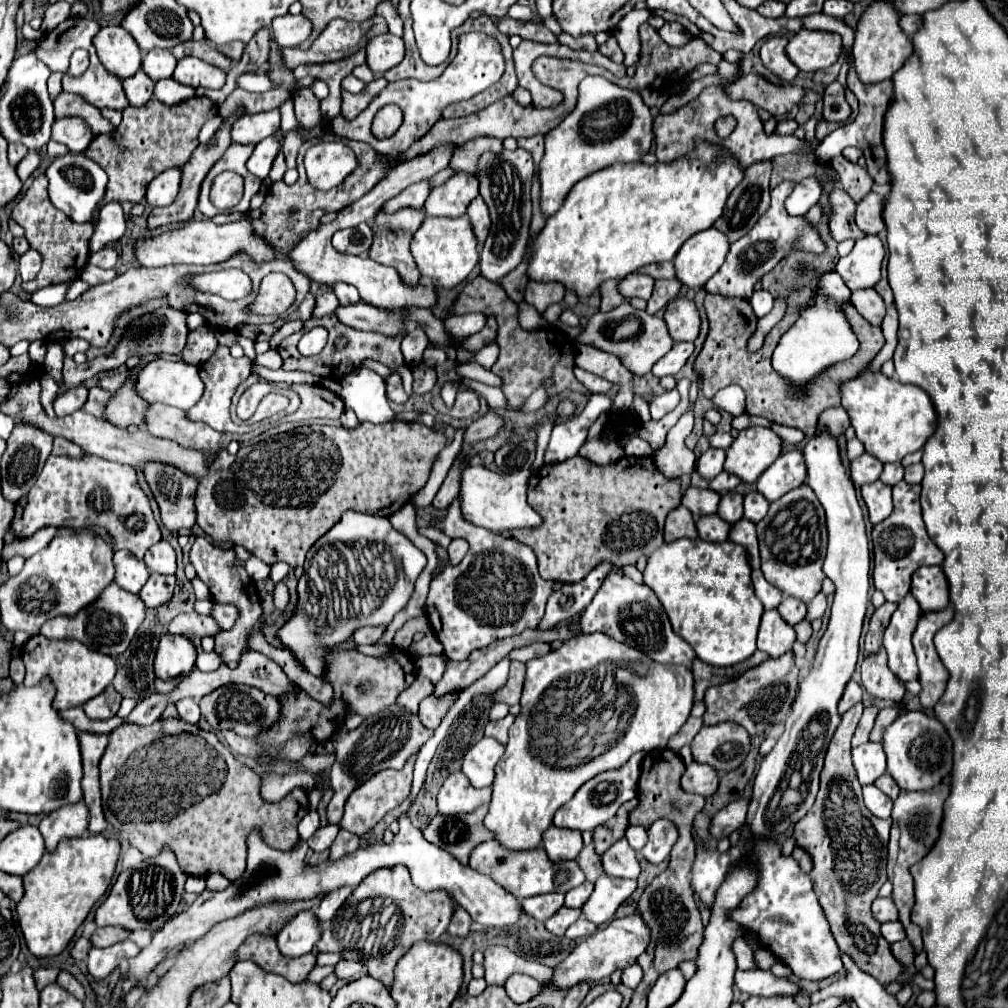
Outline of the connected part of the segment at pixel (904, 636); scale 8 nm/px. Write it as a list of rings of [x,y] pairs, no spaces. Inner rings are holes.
[[[909,593],[897,607],[891,617],[889,627],[885,629],[883,645],[889,655],[889,667],[899,677],[899,681],[917,679],[917,663],[911,645],[911,635],[921,617],[921,607],[915,597]]]

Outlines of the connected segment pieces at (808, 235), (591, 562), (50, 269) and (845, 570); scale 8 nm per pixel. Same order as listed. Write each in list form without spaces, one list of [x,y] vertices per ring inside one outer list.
[[[783,181],[771,191],[771,207],[761,215],[761,219],[755,223],[755,227],[745,237],[731,243],[725,263],[705,283],[707,291],[749,299],[755,289],[755,283],[765,273],[769,273],[779,261],[789,257],[791,253],[795,253],[795,251],[809,251],[809,253],[817,253],[817,255],[825,253],[827,247],[825,247],[817,227],[813,227],[805,217],[801,217],[801,215],[793,217],[785,211],[785,199],[793,191],[793,187],[795,187],[795,181]]]
[[[575,455],[563,463],[555,463],[555,465],[543,465],[539,467],[537,471],[533,471],[531,479],[529,479],[529,491],[527,491],[527,501],[529,505],[539,513],[543,515],[543,527],[539,529],[525,529],[519,533],[515,533],[515,539],[529,545],[533,549],[533,553],[537,555],[537,563],[539,563],[539,573],[545,577],[545,579],[551,579],[551,581],[559,581],[559,583],[577,583],[581,579],[585,579],[599,563],[603,561],[609,561],[613,567],[621,569],[625,565],[635,565],[639,557],[649,557],[655,549],[659,549],[665,541],[663,541],[663,523],[665,523],[665,517],[669,515],[669,511],[673,511],[675,507],[681,505],[681,479],[667,479],[659,469],[657,465],[653,463],[651,457],[621,457],[617,463],[613,465],[593,465],[589,459],[583,459],[581,455]]]
[[[37,177],[33,185],[27,189],[25,197],[15,205],[13,209],[13,221],[17,221],[25,229],[25,239],[29,241],[31,249],[37,249],[43,255],[43,267],[39,275],[23,283],[23,291],[35,293],[37,289],[43,289],[47,285],[57,283],[71,283],[77,281],[87,265],[89,259],[89,239],[91,239],[91,225],[75,225],[73,221],[67,221],[67,215],[59,213],[49,201],[47,195],[47,177]]]
[[[823,431],[821,435],[807,441],[803,447],[803,457],[807,465],[807,483],[815,491],[827,513],[827,557],[823,563],[825,575],[835,583],[835,599],[831,605],[831,619],[825,635],[819,641],[819,649],[813,667],[799,685],[799,695],[793,703],[793,711],[787,717],[785,731],[779,737],[773,751],[761,761],[755,775],[753,795],[747,809],[747,827],[751,827],[753,837],[783,837],[799,819],[807,815],[813,807],[819,773],[823,769],[823,759],[827,745],[839,727],[841,715],[837,713],[837,703],[843,697],[847,681],[855,671],[859,653],[859,635],[863,617],[869,605],[869,545],[865,535],[863,511],[855,497],[855,487],[845,473],[839,459],[837,441]]]

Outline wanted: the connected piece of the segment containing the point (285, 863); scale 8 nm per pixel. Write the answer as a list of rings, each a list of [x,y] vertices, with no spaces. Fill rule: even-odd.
[[[405,815],[399,817],[399,825],[401,825],[401,829],[391,843],[383,843],[383,841],[371,843],[371,845],[359,847],[355,853],[349,853],[337,861],[325,861],[319,865],[309,865],[303,859],[299,859],[299,850],[308,850],[306,841],[300,840],[298,845],[289,851],[279,851],[279,849],[265,845],[259,831],[253,831],[249,835],[247,871],[243,873],[243,877],[233,881],[223,891],[205,889],[187,911],[175,915],[169,923],[165,923],[153,935],[153,941],[145,949],[141,949],[141,953],[137,957],[133,957],[129,961],[129,973],[135,975],[137,985],[145,985],[147,975],[151,971],[155,971],[155,967],[161,961],[165,961],[169,953],[173,953],[171,949],[181,949],[183,945],[189,945],[191,941],[205,937],[207,931],[215,923],[233,919],[233,917],[245,913],[245,909],[249,911],[259,905],[311,901],[311,899],[325,895],[331,889],[337,889],[343,885],[357,887],[371,871],[375,871],[379,867],[391,867],[391,865],[405,865],[411,873],[415,887],[419,887],[421,891],[445,891],[457,905],[461,905],[471,915],[473,921],[477,921],[481,925],[507,927],[519,919],[521,905],[515,901],[515,897],[511,897],[511,893],[507,893],[495,881],[491,881],[491,877],[477,873],[469,865],[461,865],[459,861],[455,861],[455,857],[451,857],[451,853],[429,843],[423,837],[423,833],[419,829],[415,829]]]

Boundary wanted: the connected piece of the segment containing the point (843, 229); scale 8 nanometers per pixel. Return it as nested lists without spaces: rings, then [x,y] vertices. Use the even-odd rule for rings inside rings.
[[[843,189],[831,193],[831,207],[833,213],[829,217],[829,229],[837,241],[865,237],[865,233],[855,225],[855,201]]]

